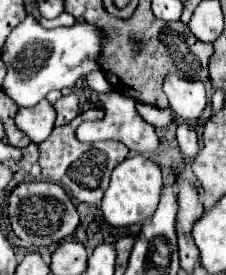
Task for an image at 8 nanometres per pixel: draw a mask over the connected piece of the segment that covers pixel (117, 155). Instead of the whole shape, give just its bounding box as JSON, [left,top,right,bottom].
[39,109,129,205]

